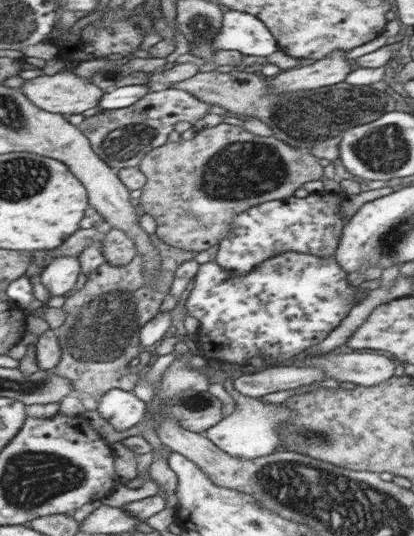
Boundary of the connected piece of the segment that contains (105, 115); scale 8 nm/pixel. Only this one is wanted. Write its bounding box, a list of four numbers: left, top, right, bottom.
[77,87,209,175]

